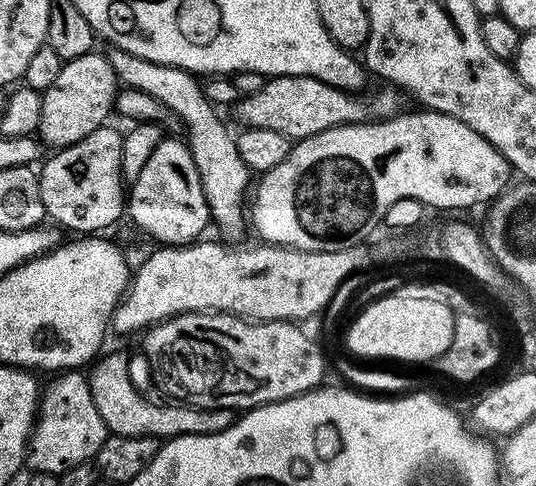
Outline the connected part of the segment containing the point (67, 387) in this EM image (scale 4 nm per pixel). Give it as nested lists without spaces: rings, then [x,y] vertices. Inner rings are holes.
[[[69,370],[67,373],[57,374],[52,387],[42,393],[42,409],[46,411],[37,420],[36,432],[30,439],[30,447],[36,451],[80,451],[79,458],[84,461],[95,460],[98,449],[104,444],[109,435],[96,405],[91,396],[89,380],[79,370]]]

